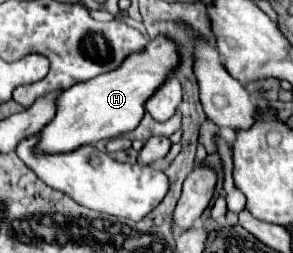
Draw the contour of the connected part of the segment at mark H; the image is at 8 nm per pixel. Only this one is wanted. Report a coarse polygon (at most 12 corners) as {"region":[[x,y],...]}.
{"region":[[150,41],[120,69],[62,91],[34,153],[60,155],[136,129],[178,65]]}

